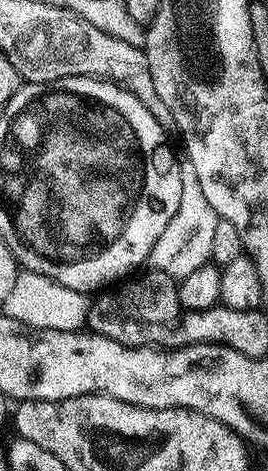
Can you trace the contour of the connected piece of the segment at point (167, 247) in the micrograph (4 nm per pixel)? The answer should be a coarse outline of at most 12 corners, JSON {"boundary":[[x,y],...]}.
{"boundary":[[182,164],[180,210],[149,263],[181,278],[211,263],[216,210]]}

